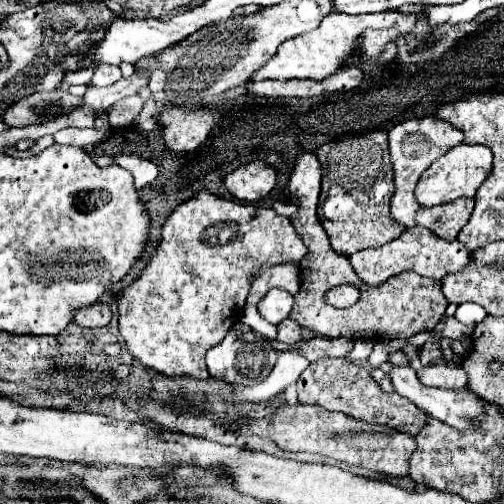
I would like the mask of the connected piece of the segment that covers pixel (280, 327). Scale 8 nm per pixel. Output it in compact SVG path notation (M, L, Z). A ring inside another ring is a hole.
M285 318L283 322L277 324L277 340L291 344L291 346L297 344L301 340L301 326L295 320Z

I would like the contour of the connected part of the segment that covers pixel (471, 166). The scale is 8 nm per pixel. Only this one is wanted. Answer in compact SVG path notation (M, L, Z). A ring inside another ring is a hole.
M459 144L455 146L451 152L443 154L443 158L435 160L433 166L423 172L421 180L419 180L415 188L415 198L421 206L437 206L437 204L445 204L451 202L455 198L473 198L477 188L483 184L483 180L489 176L493 166L493 154L487 146L467 146L467 144Z

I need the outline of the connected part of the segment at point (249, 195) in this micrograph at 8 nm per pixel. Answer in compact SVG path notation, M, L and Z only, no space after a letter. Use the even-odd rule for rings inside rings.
M261 160L249 162L225 176L229 194L241 202L255 202L265 198L275 186L275 170Z

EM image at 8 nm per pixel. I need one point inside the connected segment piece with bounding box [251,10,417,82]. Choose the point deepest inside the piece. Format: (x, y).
(314, 55)

